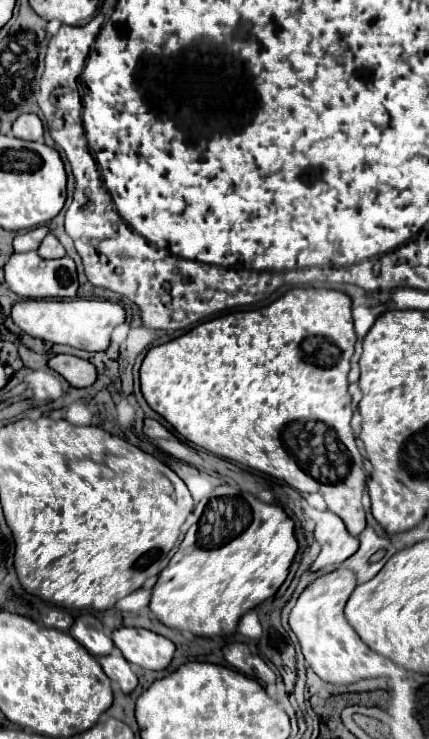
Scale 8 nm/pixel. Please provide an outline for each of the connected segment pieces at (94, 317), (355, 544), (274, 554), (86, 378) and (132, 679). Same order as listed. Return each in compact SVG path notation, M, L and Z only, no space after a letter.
M25 299L11 307L11 319L31 337L51 343L65 343L85 351L105 351L111 341L111 331L125 321L125 311L119 303L97 299Z
M303 503L303 511L315 521L313 535L321 543L321 553L311 565L313 571L319 571L333 563L343 563L359 549L359 541L349 535L345 523L337 515L331 511L317 511L307 503Z
M219 485L211 491L209 501L199 521L189 529L179 545L179 551L171 557L171 563L161 571L149 609L171 629L189 631L199 637L231 635L237 629L239 619L265 599L273 597L289 573L289 565L299 545L293 533L293 521L279 505L267 505L255 495L239 491L231 485Z
M55 355L49 359L49 367L63 375L73 387L89 387L97 379L95 367L89 361L73 355Z
M111 653L105 657L99 657L99 663L103 667L103 671L107 673L107 677L111 681L115 681L123 693L131 693L137 687L137 677L131 671L129 663L125 661L125 657L121 657L119 653Z

